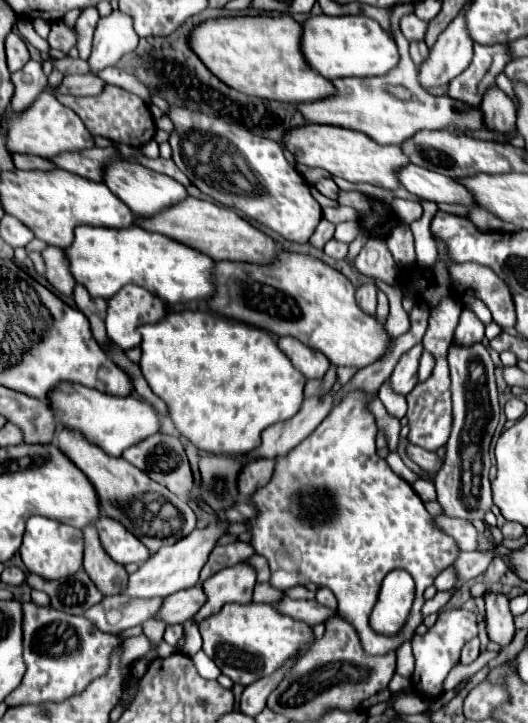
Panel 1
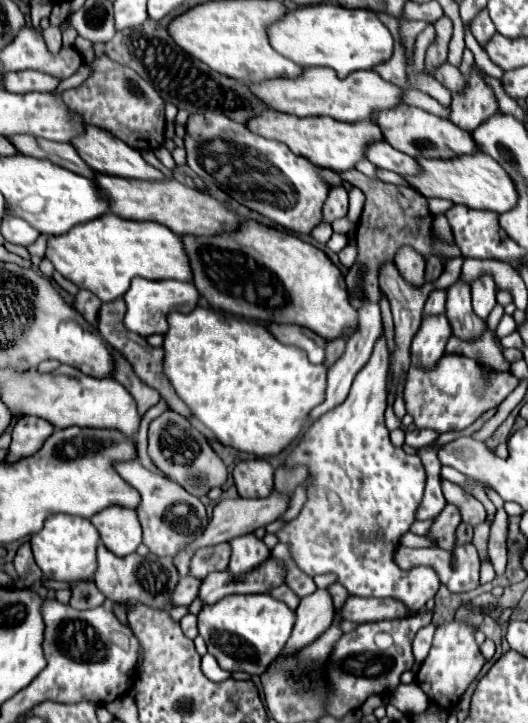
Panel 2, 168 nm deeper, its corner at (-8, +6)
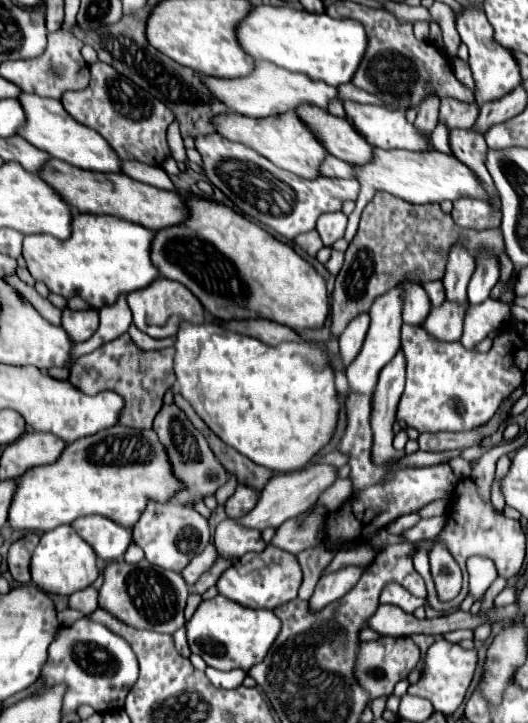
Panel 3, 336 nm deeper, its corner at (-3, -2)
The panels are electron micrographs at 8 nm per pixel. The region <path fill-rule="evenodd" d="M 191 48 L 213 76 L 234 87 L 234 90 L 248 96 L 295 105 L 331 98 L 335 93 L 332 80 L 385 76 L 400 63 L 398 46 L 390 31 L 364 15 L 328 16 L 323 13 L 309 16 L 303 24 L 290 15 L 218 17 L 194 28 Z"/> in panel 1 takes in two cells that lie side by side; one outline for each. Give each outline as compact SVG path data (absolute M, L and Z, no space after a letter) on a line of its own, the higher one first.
M311 15L303 22L301 48L310 66L328 80L385 76L400 63L398 46L390 31L364 15Z
M290 15L218 17L194 28L191 34L191 48L210 69L213 76L217 76L227 86L234 87L234 90L248 94L248 96L295 105L331 98L335 93L334 84L320 75L315 67L310 66L304 58L301 48L302 26L303 24L299 24Z

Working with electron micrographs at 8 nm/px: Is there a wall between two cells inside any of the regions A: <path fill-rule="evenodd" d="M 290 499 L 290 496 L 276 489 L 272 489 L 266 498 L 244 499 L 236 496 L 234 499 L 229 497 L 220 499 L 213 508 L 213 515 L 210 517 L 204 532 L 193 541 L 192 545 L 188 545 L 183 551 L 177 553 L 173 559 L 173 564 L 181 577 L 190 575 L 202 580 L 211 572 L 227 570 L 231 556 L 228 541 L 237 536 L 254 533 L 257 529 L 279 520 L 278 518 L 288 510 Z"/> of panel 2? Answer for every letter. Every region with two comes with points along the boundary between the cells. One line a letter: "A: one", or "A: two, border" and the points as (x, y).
A: two, border (226, 543), (220, 542), (200, 547), (190, 558), (188, 564), (189, 574)

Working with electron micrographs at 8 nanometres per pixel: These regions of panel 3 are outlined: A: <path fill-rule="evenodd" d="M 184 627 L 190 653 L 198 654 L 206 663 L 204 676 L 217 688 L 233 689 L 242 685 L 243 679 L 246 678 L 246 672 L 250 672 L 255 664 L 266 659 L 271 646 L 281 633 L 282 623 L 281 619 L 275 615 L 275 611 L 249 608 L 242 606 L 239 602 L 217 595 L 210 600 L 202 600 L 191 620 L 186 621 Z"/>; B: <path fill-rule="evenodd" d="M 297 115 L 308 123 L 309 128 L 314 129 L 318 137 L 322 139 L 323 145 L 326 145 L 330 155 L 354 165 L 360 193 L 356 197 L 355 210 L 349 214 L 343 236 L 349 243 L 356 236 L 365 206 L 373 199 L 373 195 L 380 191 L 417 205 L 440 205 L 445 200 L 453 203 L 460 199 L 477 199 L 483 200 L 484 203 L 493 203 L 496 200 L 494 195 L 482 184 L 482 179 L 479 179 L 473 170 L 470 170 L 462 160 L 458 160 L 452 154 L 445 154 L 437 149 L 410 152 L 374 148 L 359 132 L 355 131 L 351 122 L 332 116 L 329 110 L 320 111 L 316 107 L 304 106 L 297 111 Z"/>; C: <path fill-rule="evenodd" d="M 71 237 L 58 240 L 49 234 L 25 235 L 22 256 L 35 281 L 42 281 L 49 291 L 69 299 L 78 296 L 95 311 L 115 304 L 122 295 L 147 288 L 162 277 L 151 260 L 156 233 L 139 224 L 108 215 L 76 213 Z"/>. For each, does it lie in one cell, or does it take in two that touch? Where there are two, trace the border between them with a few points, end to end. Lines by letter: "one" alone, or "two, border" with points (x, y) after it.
A: two, border (206, 667), (210, 666), (221, 670), (238, 668), (245, 672)
B: two, border (374, 148), (373, 158), (368, 163), (362, 166), (354, 166)
C: one

